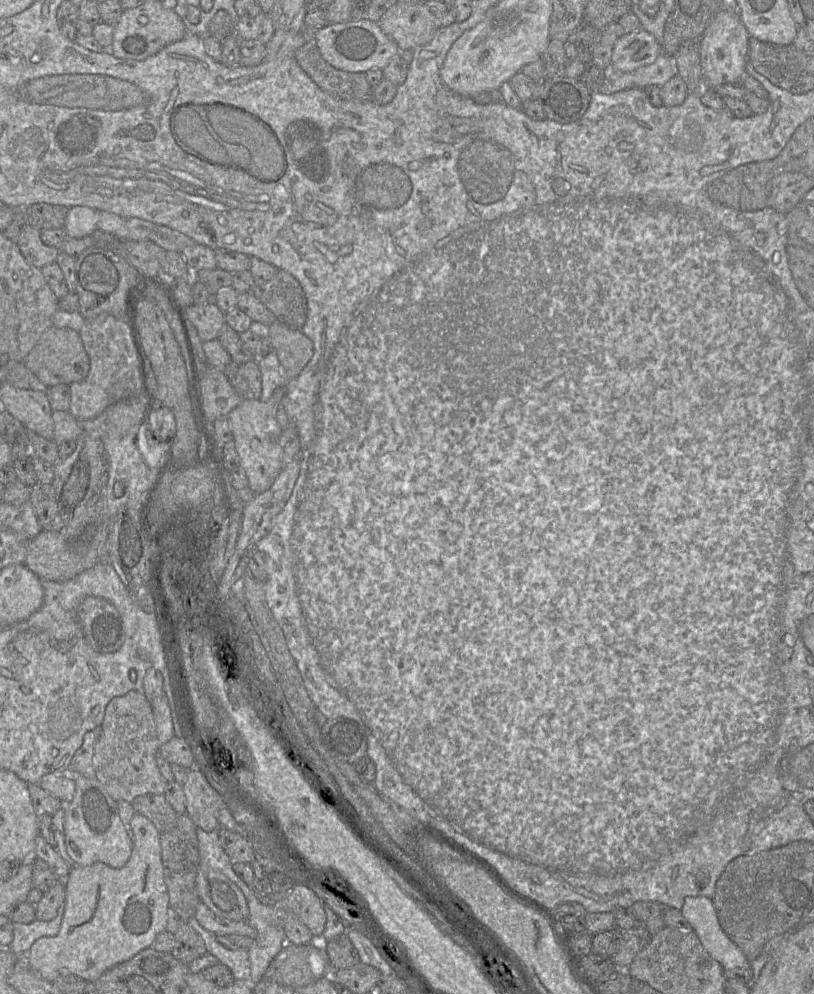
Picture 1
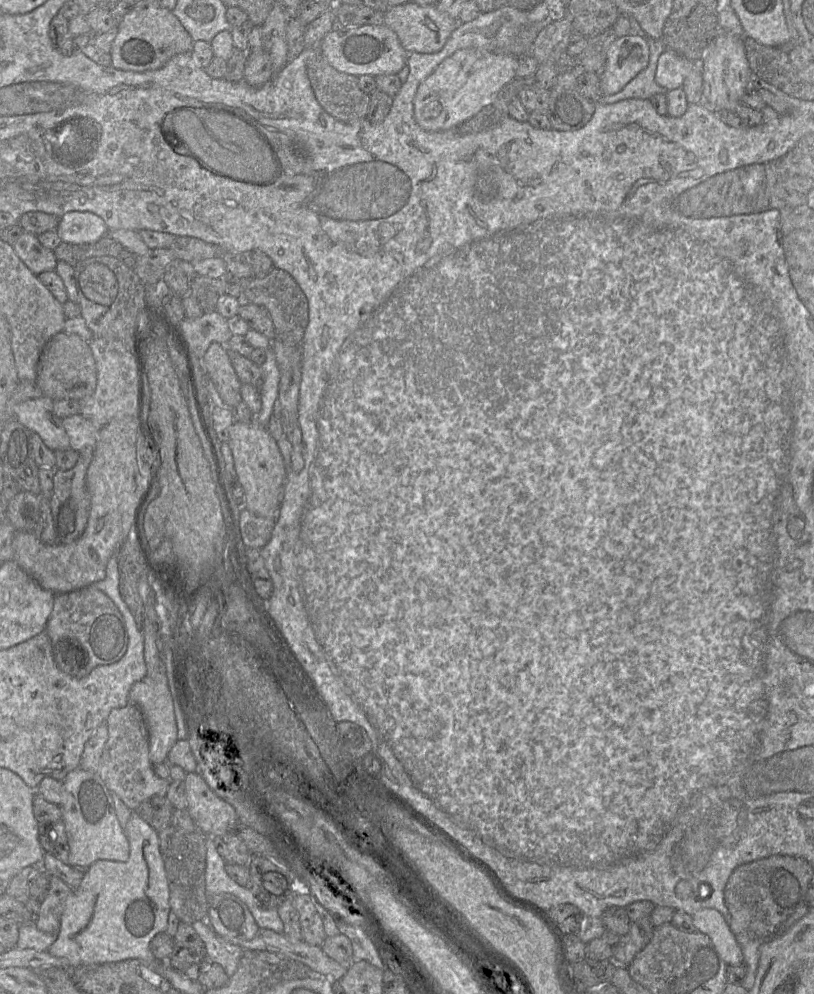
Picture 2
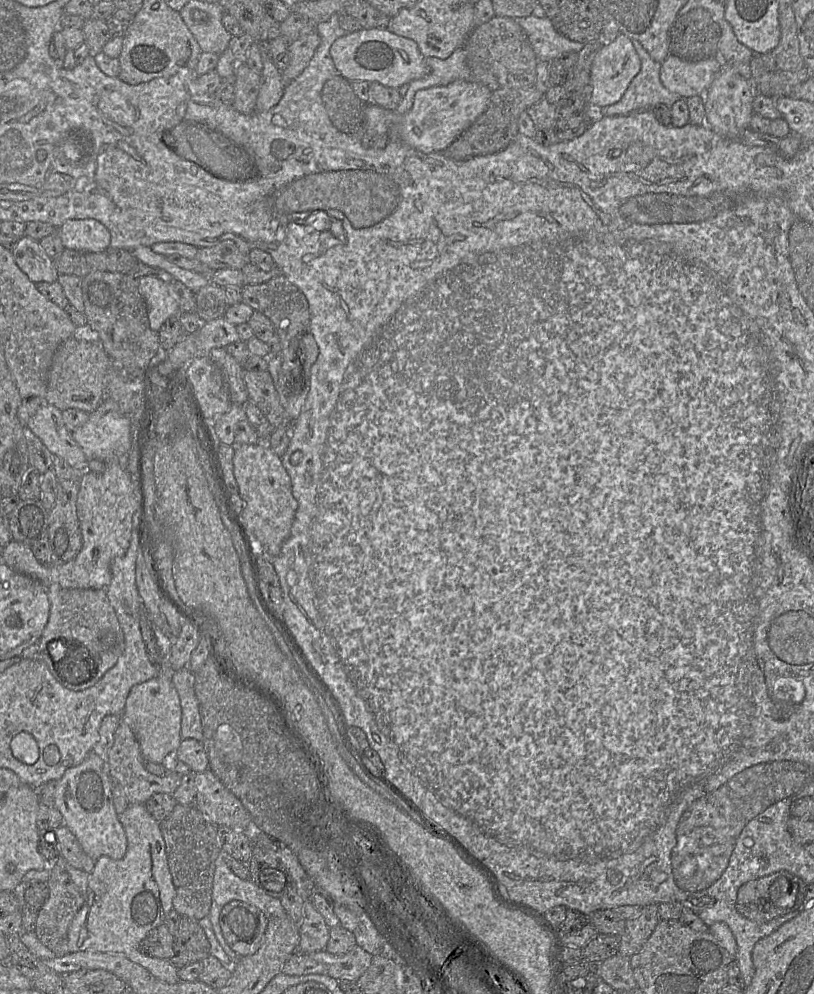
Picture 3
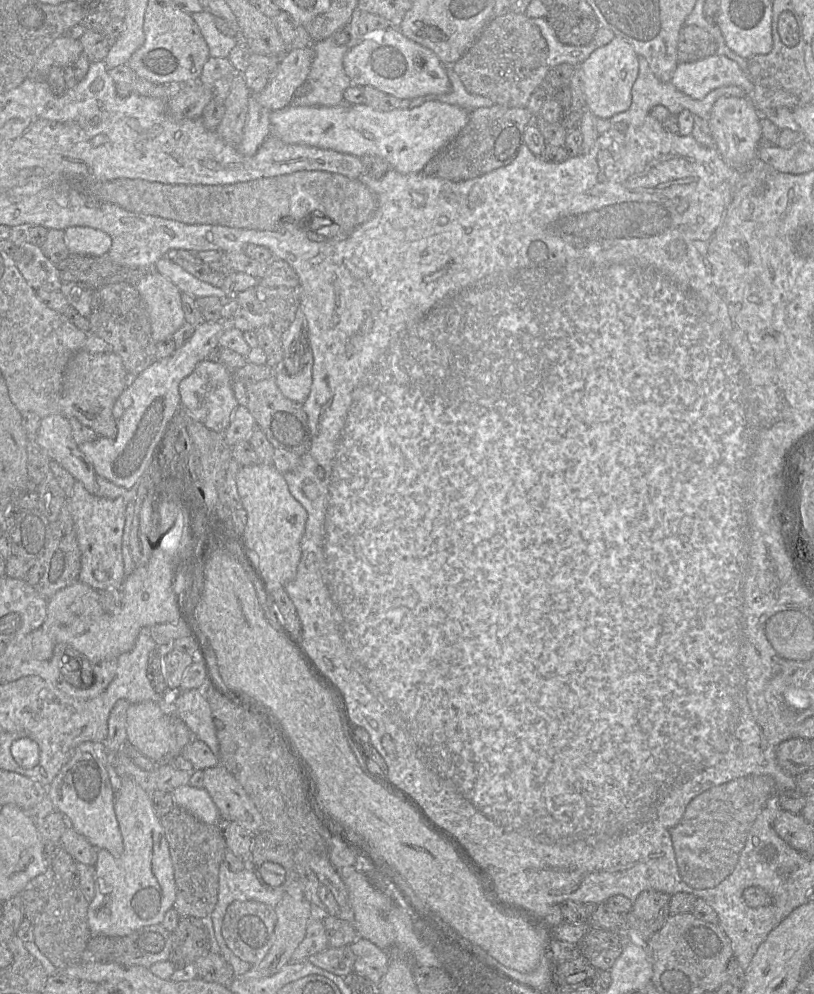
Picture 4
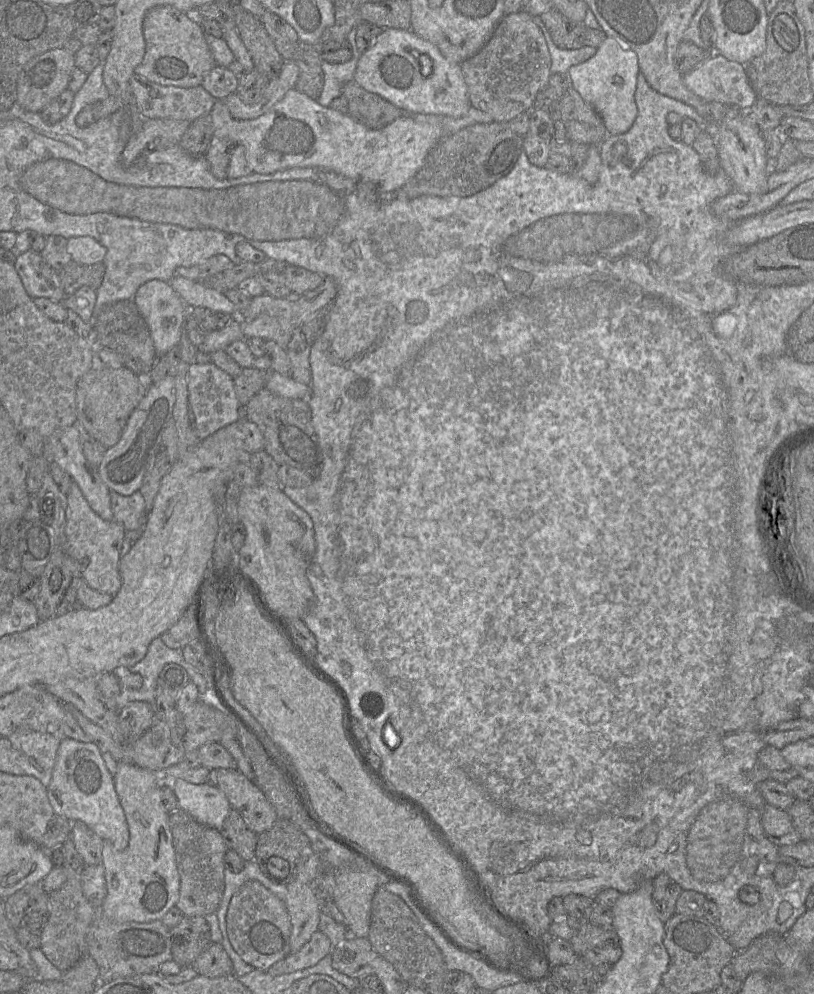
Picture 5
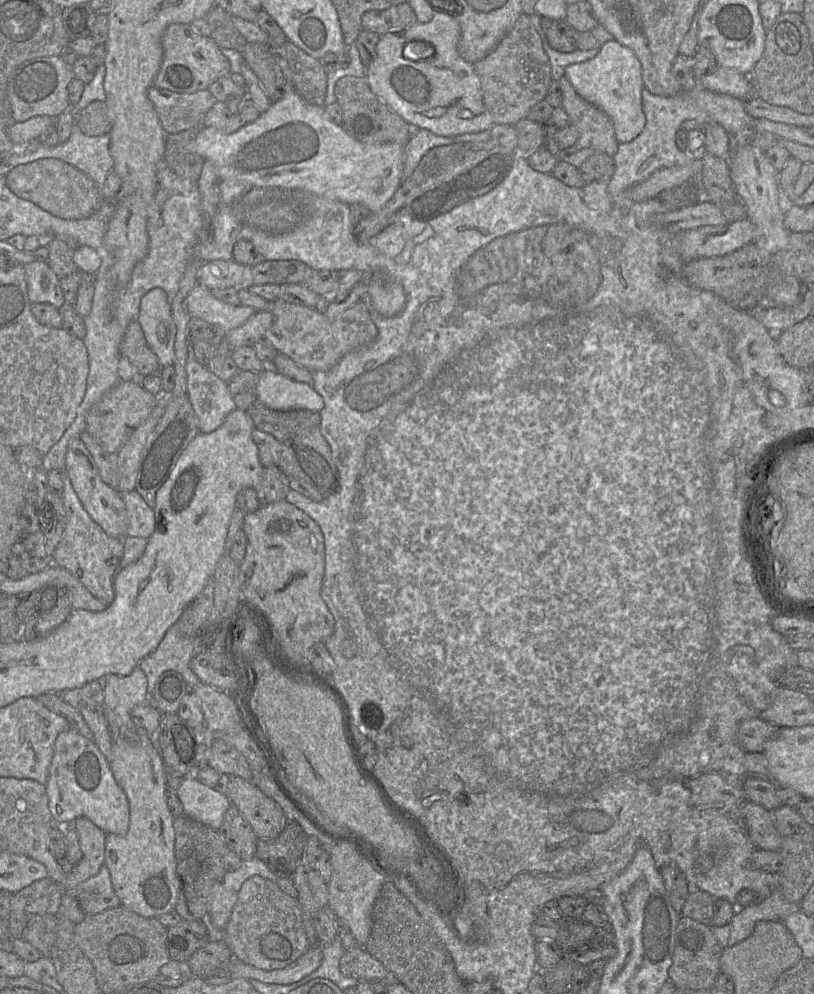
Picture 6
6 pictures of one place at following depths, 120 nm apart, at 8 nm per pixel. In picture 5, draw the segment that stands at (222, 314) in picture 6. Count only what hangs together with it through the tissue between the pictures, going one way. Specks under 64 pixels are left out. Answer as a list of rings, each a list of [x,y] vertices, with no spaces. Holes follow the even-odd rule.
[[[175,275],[170,285],[189,308],[204,307],[216,313],[238,314],[236,306],[223,293],[199,282]]]

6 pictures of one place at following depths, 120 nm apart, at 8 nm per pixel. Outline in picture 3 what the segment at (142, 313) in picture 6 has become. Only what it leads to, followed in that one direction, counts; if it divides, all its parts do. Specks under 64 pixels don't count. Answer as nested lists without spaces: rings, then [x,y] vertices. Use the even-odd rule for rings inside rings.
[[[163,272],[139,279],[139,292],[146,303],[150,328],[155,332],[160,330],[169,317],[180,312],[171,279],[174,278]]]

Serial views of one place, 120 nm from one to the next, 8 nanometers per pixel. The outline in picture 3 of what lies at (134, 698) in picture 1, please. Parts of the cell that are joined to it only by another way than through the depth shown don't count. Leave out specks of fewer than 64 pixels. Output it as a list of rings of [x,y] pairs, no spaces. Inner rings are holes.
[[[123,718],[115,731],[114,744],[108,753],[107,768],[110,778],[123,788],[130,804],[145,804],[153,794],[173,795],[179,787],[183,776],[174,771],[168,771],[164,776],[156,776],[148,772],[144,767],[144,758],[139,742],[130,726],[123,721]]]

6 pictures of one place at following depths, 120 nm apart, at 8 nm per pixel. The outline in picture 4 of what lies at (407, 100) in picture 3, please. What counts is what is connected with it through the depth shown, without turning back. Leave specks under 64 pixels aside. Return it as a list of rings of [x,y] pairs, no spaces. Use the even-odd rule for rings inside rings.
[[[446,65],[446,72],[451,84],[451,89],[448,93],[442,95],[426,95],[416,97],[411,100],[409,106],[417,107],[426,101],[437,100],[447,104],[459,106],[472,113],[481,107],[490,107],[494,104],[493,101],[487,97],[468,92],[460,77],[453,70],[453,65]]]

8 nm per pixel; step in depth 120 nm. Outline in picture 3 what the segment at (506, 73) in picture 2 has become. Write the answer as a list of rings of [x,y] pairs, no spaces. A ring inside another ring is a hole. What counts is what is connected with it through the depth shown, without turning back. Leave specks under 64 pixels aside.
[[[464,80],[421,89],[415,94],[412,108],[403,115],[367,103],[364,131],[369,134],[388,134],[390,139],[396,129],[400,140],[407,146],[423,153],[442,152],[485,111],[492,92],[481,83]]]

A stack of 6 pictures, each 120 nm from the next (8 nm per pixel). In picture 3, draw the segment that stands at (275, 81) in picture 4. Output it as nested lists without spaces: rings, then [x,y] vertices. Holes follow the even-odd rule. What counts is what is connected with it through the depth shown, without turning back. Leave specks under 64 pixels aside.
[[[314,30],[302,36],[288,45],[288,64],[281,72],[285,85],[298,77],[308,65],[317,47],[320,44],[320,36]]]

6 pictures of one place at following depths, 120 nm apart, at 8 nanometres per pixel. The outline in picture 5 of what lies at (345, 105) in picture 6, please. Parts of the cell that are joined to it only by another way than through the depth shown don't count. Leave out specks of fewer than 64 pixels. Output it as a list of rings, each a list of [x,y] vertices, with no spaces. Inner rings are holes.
[[[351,80],[344,84],[341,94],[348,101],[348,114],[370,129],[381,129],[405,112],[377,94],[368,92]]]

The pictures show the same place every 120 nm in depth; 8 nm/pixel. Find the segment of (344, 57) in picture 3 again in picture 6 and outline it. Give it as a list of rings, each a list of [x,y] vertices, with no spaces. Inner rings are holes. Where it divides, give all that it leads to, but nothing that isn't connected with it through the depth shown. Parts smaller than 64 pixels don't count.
[[[437,9],[427,23],[415,23],[403,32],[387,33],[380,36],[376,46],[376,57],[366,66],[366,78],[372,92],[408,124],[426,129],[438,136],[457,136],[467,133],[491,130],[495,125],[483,102],[481,80],[474,64],[465,61],[458,52],[461,28],[457,11]],[[410,44],[418,49],[418,60],[404,57],[403,50]]]

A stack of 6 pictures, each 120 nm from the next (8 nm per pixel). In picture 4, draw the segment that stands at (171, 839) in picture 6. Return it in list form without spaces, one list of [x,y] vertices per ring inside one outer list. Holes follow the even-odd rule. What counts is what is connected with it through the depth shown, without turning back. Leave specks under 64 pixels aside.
[[[120,777],[121,788],[116,793],[115,797],[115,814],[119,823],[121,834],[124,843],[124,852],[120,857],[114,857],[110,852],[105,849],[98,850],[98,859],[95,867],[95,897],[89,903],[88,908],[88,925],[92,936],[126,936],[143,927],[161,924],[164,920],[164,916],[168,910],[173,909],[174,902],[176,900],[176,884],[174,878],[174,869],[171,861],[169,844],[164,833],[164,829],[161,825],[160,818],[156,815],[151,794],[142,789],[133,779],[130,777]]]

